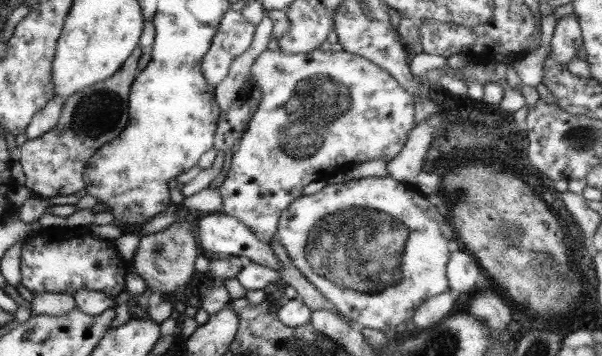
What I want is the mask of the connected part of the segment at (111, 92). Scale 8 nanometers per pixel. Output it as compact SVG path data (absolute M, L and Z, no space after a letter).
M139 45L109 78L101 80L72 96L67 96L56 126L39 139L26 140L19 149L19 164L25 176L23 186L45 199L72 195L84 187L83 169L93 153L115 139L128 122L128 94L138 74Z

